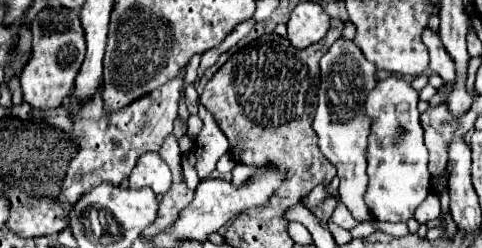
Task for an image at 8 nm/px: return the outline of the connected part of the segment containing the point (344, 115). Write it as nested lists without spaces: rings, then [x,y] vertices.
[[[339,38],[321,58],[319,104],[313,120],[313,130],[319,136],[319,148],[337,166],[337,176],[341,178],[339,200],[349,208],[357,222],[375,220],[363,200],[367,190],[367,136],[371,126],[365,118],[365,100],[377,84],[375,72],[375,66],[365,60],[363,52],[351,40]]]

